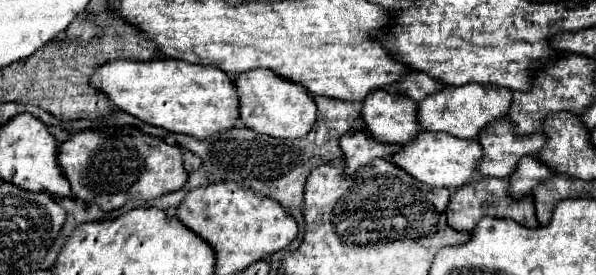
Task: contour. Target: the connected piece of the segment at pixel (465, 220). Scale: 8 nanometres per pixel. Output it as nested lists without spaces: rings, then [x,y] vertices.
[[[474,178],[472,182],[456,188],[450,192],[450,202],[446,206],[446,220],[454,230],[466,230],[470,232],[478,218],[482,216],[496,216],[496,218],[512,218],[522,226],[536,228],[536,216],[534,216],[534,202],[530,196],[524,196],[520,200],[508,196],[508,180],[502,178]]]

